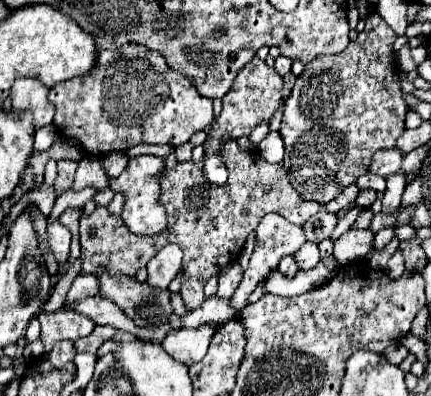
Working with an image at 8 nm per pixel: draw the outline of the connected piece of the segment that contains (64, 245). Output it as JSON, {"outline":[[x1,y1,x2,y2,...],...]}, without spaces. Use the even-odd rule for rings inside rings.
{"outline":[[48,222,48,244,50,250,58,262,58,266,64,266,70,256,70,232,60,222]]}

